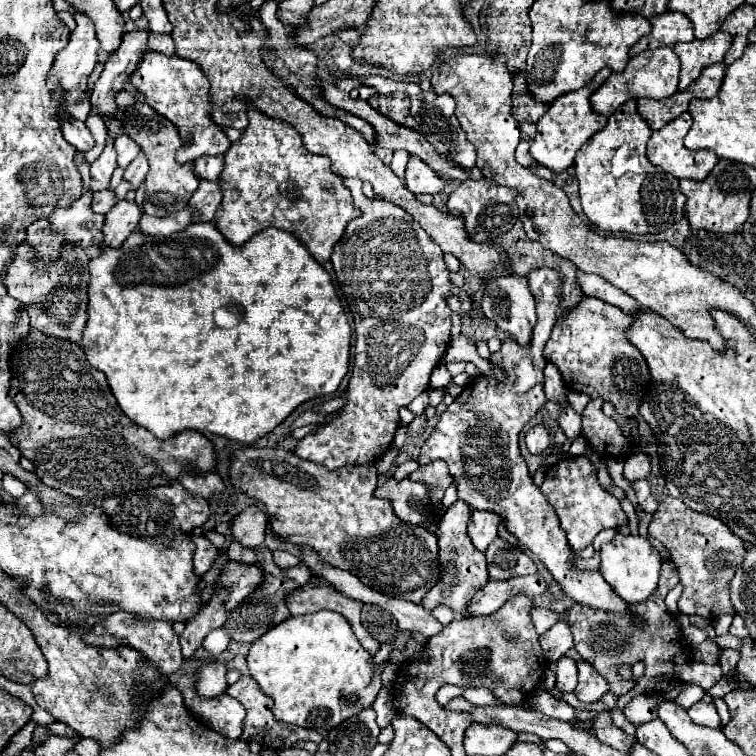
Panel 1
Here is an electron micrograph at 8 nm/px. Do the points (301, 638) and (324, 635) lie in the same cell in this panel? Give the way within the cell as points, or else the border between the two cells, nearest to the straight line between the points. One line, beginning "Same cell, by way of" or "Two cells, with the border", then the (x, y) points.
Same cell, by way of (312, 637)

